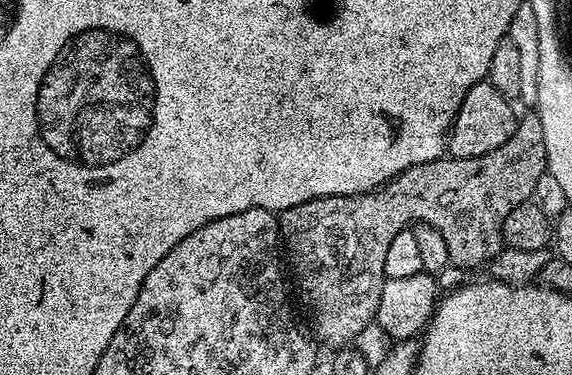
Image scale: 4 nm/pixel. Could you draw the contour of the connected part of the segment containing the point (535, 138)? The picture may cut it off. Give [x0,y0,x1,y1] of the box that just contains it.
[277,114,548,350]

